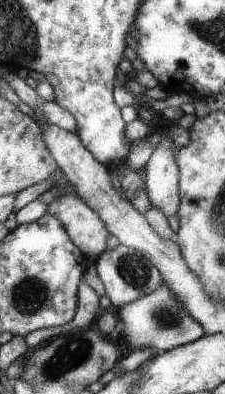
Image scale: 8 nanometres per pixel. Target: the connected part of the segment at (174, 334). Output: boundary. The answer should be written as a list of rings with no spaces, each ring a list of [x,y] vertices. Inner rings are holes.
[[[163,281],[159,288],[148,295],[122,306],[117,310],[118,317],[124,323],[121,333],[129,346],[137,349],[156,348],[162,355],[174,348],[191,344],[209,334],[207,329],[185,308],[175,291]]]

